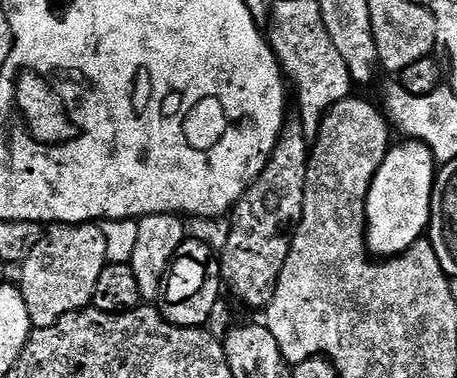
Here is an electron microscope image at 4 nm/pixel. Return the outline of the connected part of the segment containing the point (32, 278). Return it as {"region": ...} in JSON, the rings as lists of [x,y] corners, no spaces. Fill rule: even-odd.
{"region":[[[57,223],[50,229],[53,230],[41,236],[35,251],[31,251],[31,255],[27,255],[27,259],[19,265],[19,288],[34,329],[51,327],[51,323],[63,319],[63,315],[86,308],[93,300],[95,283],[107,263],[107,243],[100,224]]]}

